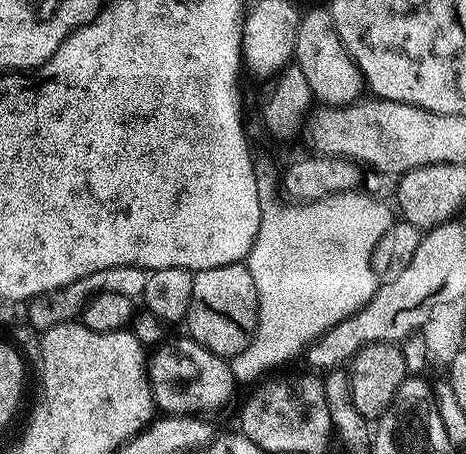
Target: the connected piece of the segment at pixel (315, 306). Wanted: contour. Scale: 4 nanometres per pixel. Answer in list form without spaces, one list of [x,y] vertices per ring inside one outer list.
[[[255,160],[255,177],[257,178],[257,190],[259,191],[259,205],[263,213],[261,214],[261,226],[257,230],[257,238],[251,247],[251,253],[247,255],[246,265],[249,274],[253,278],[253,286],[257,286],[257,302],[259,303],[259,321],[255,327],[253,338],[249,342],[249,346],[245,346],[245,350],[241,350],[241,354],[230,357],[231,373],[235,375],[236,381],[255,380],[266,377],[270,368],[275,368],[278,364],[286,362],[290,356],[295,356],[299,351],[306,349],[315,343],[320,336],[323,336],[337,322],[341,322],[347,317],[347,308],[358,309],[355,304],[367,304],[371,301],[371,297],[377,287],[377,281],[373,273],[369,270],[364,271],[368,267],[371,259],[371,249],[375,247],[375,243],[379,240],[381,234],[385,230],[389,230],[389,226],[393,223],[393,212],[386,208],[383,204],[378,204],[375,200],[370,200],[367,196],[359,196],[360,194],[326,196],[323,200],[313,200],[310,202],[291,202],[295,204],[282,204],[281,201],[275,200],[275,164],[271,160]]]

